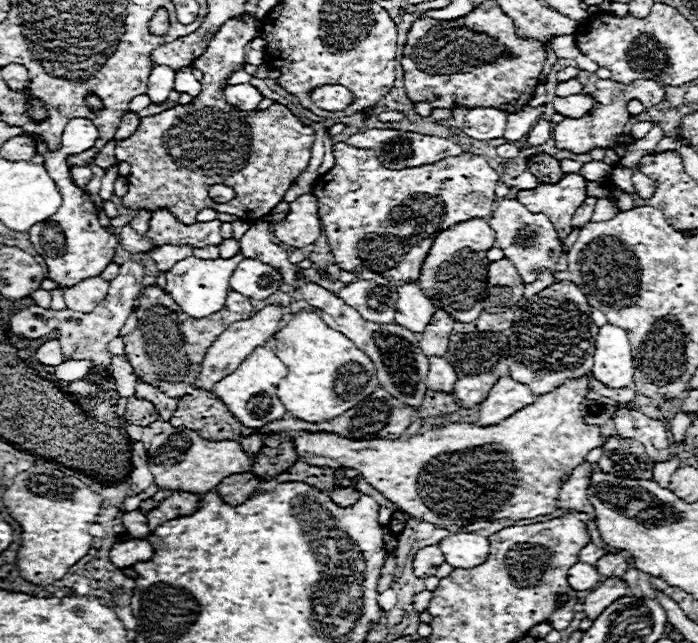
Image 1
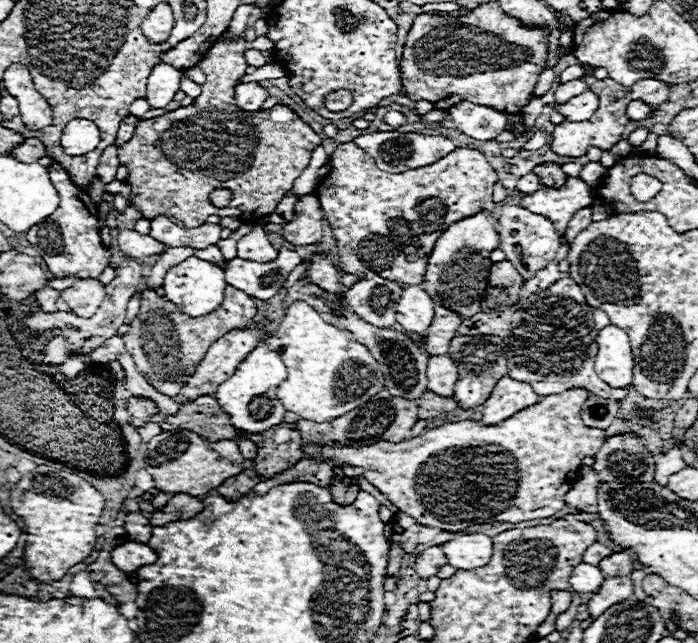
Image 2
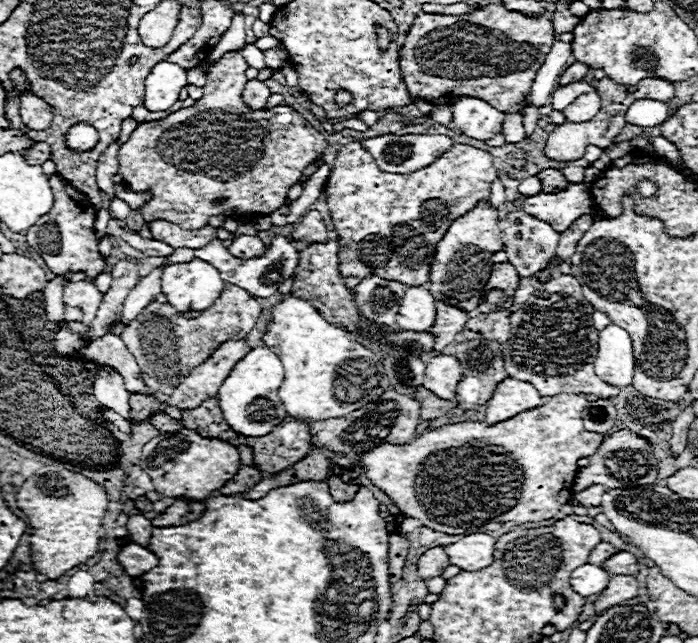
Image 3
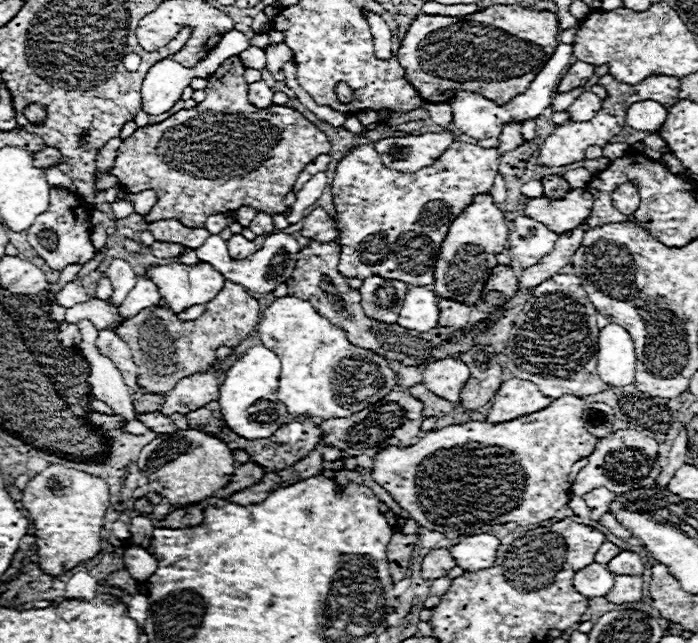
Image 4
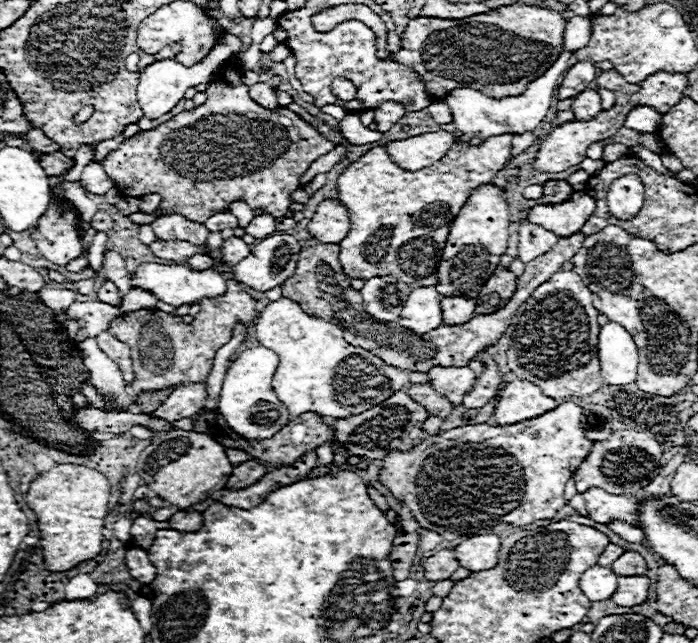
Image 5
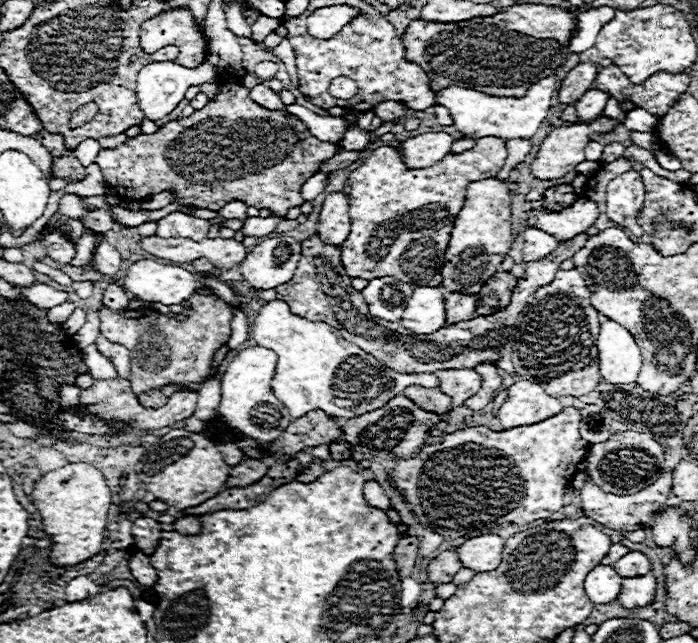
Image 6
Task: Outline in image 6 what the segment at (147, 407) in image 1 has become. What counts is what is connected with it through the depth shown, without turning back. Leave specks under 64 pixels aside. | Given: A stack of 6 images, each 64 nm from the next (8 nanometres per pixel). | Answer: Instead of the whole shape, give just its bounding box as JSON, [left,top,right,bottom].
[138,384,184,408]

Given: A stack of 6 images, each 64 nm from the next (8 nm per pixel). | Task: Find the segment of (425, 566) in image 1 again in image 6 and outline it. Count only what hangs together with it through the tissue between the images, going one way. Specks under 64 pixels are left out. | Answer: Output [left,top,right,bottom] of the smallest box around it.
[426,550,462,584]

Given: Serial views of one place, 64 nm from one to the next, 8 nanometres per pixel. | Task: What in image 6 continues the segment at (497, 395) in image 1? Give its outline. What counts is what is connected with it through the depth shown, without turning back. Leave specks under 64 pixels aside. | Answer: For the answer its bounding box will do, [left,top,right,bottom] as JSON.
[498,380,562,430]

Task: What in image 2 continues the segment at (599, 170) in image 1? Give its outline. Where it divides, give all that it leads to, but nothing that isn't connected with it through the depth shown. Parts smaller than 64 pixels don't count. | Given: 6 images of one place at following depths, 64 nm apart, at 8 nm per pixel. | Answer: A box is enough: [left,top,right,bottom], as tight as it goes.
[580,162,606,184]

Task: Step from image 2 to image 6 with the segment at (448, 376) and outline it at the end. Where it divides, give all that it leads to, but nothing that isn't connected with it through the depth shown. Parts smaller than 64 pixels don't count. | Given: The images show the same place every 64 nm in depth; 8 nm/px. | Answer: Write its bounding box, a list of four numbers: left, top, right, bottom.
[434,368,482,406]

